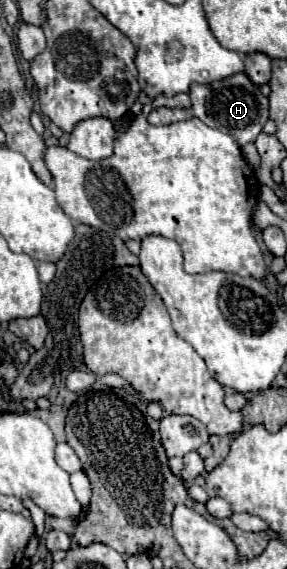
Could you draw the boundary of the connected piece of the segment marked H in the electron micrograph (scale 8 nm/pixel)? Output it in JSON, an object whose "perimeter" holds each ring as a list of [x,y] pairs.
{"perimeter":[[[243,72],[211,84],[193,84],[189,96],[193,102],[193,114],[207,126],[231,134],[239,146],[255,142],[269,118],[269,100]]]}

